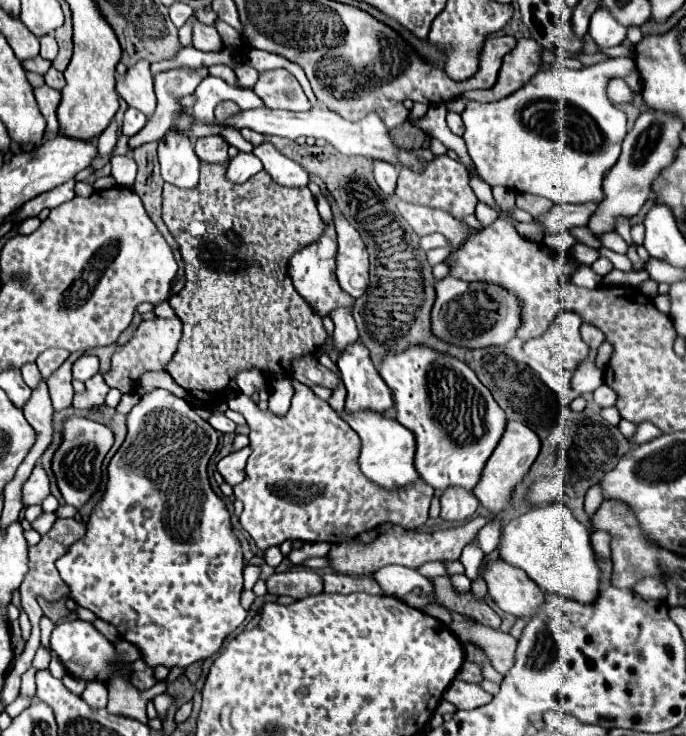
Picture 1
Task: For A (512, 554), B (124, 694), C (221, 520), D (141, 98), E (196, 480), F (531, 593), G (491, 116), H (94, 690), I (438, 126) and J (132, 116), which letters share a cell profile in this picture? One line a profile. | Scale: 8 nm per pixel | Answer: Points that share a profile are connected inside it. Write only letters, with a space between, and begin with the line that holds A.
A
B
C E
D
F
G
H
I
J

